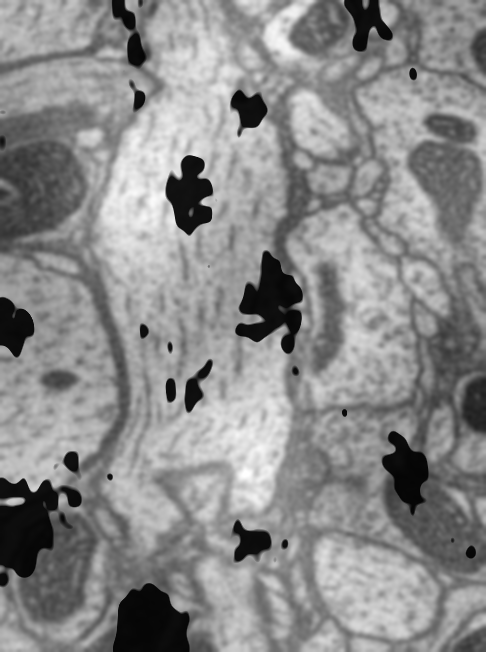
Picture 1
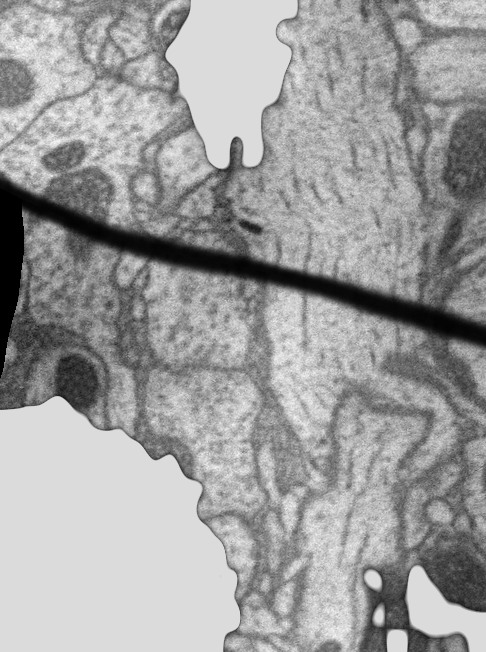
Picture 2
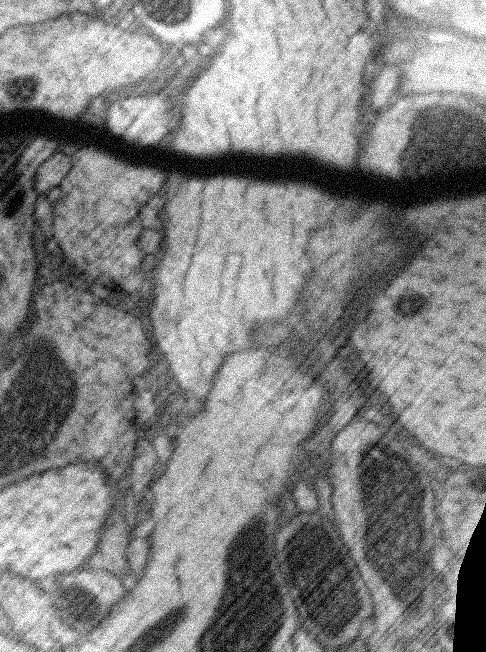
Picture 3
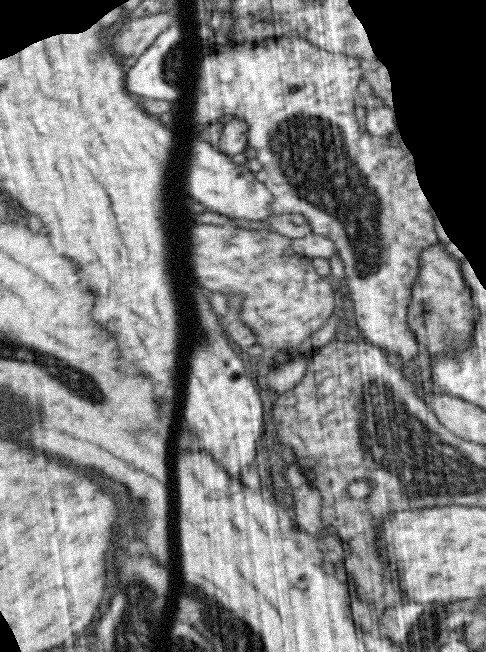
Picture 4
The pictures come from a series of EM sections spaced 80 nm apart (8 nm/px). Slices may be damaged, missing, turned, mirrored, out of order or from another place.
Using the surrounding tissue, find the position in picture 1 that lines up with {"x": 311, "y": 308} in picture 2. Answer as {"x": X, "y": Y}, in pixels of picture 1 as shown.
{"x": 251, "y": 351}

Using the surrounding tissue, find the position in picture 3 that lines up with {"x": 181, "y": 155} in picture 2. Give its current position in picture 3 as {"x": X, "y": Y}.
{"x": 139, "y": 109}

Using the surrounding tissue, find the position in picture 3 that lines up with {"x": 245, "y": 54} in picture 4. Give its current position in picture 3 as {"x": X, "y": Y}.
{"x": 49, "y": 32}

